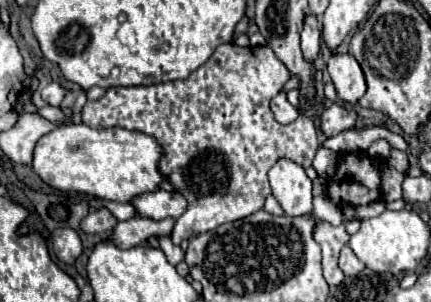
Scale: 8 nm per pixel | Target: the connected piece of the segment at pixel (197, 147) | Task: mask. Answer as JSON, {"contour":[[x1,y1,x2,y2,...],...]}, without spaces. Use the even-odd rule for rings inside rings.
{"contour":[[233,42,221,44,213,56,189,74,185,80,161,82,151,86,129,86,129,88,109,88,105,96,97,102,87,102,83,108,83,122,93,128,123,126,127,130,139,130,143,134,155,136,163,146,161,172,177,192,187,198,187,212,177,218,171,240,179,244,183,238,209,232,221,224,241,220,263,208,265,198,271,194,267,172,279,158,291,158,301,166,309,168,313,156,319,148,317,130,311,118,297,118,291,124,279,124,271,110,269,100,281,92,283,84,289,80,291,72,277,60,275,52,269,46,249,46,239,48]]}

